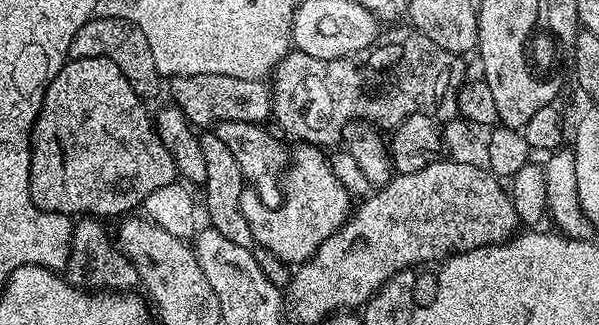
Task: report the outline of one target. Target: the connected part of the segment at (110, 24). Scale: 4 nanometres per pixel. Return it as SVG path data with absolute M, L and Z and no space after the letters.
M93 17L86 20L78 29L78 33L74 33L74 41L70 41L68 54L73 59L106 57L114 61L118 69L122 69L130 85L145 101L152 101L152 98L160 91L162 77L158 73L158 65L154 65L154 53L150 53L150 45L146 37L129 19Z

